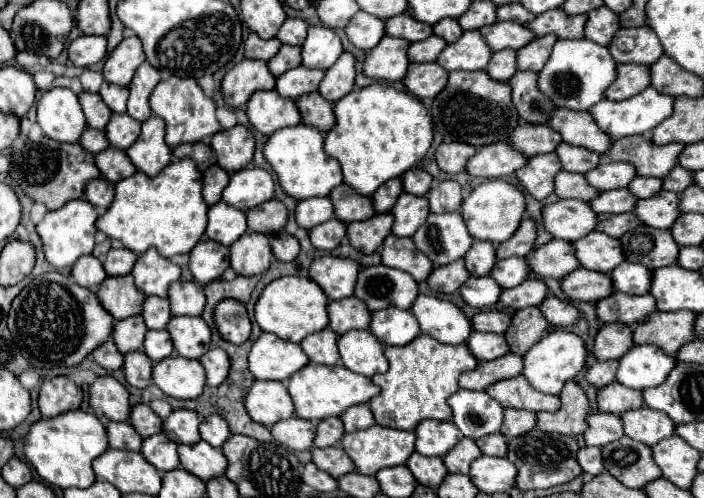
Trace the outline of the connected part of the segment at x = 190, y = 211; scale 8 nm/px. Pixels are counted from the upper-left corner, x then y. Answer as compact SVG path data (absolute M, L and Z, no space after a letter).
M190 158L170 162L158 176L148 178L146 174L136 172L130 178L124 178L116 184L116 194L110 208L96 220L96 228L104 232L108 238L122 242L124 248L142 254L148 248L156 248L160 256L170 258L174 254L188 254L196 242L202 238L206 228L206 212L208 206L202 198L202 174L198 172L196 164Z

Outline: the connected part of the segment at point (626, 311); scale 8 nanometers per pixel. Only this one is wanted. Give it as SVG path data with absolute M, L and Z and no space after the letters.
M614 292L608 298L596 302L596 316L600 322L622 322L636 324L644 320L648 314L656 310L656 300L650 294L644 296L628 296L622 292Z

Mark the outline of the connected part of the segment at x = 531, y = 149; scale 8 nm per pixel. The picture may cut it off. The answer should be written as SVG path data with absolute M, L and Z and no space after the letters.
M518 124L508 138L508 144L516 148L526 158L536 154L554 152L554 148L562 142L562 136L546 124Z

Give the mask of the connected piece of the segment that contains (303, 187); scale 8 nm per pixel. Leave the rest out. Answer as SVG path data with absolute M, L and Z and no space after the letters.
M306 124L282 128L280 132L268 136L264 146L264 158L270 162L274 174L278 176L278 184L288 196L296 200L304 200L312 196L328 196L330 190L342 182L338 160L326 156L322 144L324 144L324 134L314 126L306 126Z

